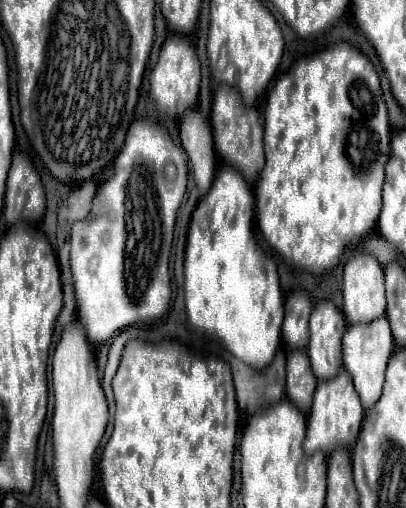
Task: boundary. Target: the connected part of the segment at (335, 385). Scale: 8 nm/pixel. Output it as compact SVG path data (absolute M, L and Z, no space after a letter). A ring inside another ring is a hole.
M342 367L334 379L318 381L314 401L312 401L312 407L308 413L308 433L306 433L306 441L304 441L304 451L308 455L312 455L316 451L324 451L328 455L328 453L332 453L332 449L336 449L336 445L352 447L358 437L362 419L364 419L362 401L354 389L350 373Z

